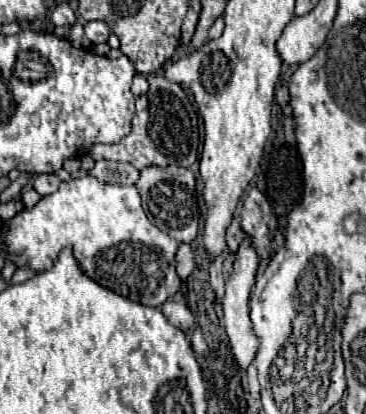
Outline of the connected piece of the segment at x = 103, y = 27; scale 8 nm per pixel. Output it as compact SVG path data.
M87 21L87 27L85 27L85 35L91 43L107 43L109 35L111 35L111 29L107 27L107 23L103 21Z

